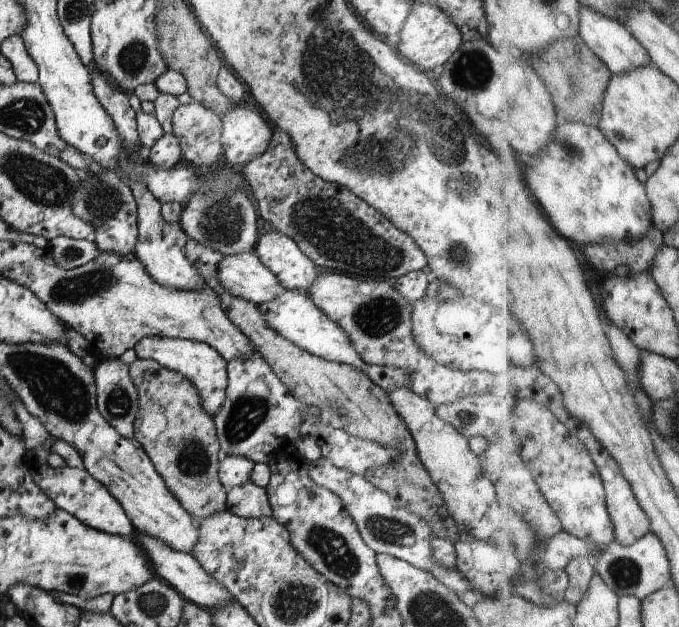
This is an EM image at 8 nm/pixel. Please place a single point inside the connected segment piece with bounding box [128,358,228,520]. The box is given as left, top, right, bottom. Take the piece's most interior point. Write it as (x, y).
(180, 437)

